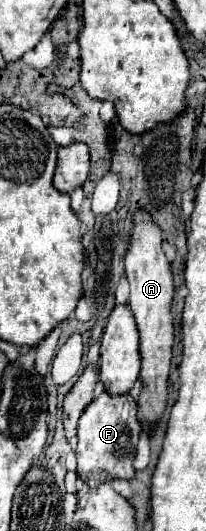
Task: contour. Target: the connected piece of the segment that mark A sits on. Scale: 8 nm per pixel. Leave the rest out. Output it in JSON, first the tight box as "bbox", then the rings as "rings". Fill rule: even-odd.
{"bbox":[125,210,173,426],"rings":[[[135,210],[131,224],[131,244],[125,256],[125,274],[131,284],[129,306],[135,314],[135,322],[141,336],[141,382],[143,394],[139,396],[139,420],[145,426],[155,424],[161,418],[161,412],[167,402],[167,378],[171,368],[171,346],[173,346],[173,318],[171,318],[171,300],[173,300],[173,278],[171,266],[163,252],[163,236],[153,216],[147,210]]]}

